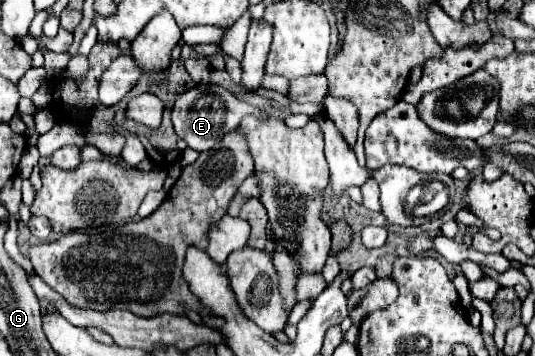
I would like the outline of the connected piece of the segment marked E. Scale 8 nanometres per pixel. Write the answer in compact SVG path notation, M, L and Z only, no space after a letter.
M196 86L190 88L188 92L180 94L174 102L172 108L172 124L176 134L196 152L206 152L210 150L218 140L222 140L222 136L234 128L238 128L240 120L244 116L256 116L256 118L266 118L266 114L254 106L244 102L242 98L236 98L234 94L230 94L226 88L222 86Z

